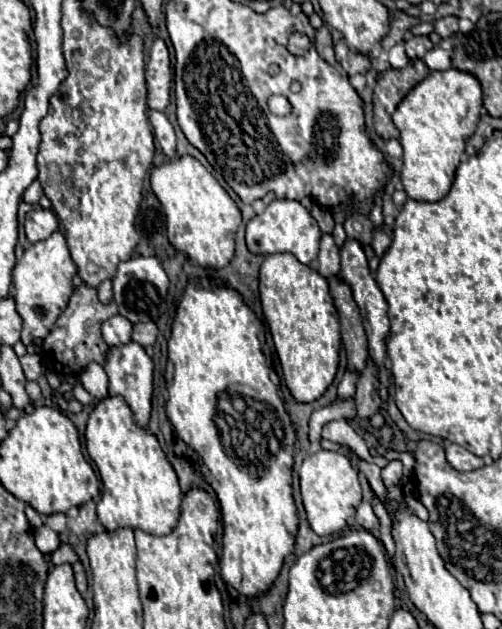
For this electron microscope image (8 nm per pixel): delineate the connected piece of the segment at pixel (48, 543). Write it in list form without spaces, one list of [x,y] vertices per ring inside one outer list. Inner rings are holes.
[[[43,525],[43,527],[39,527],[37,529],[37,535],[35,535],[35,543],[37,543],[37,547],[39,547],[39,551],[41,553],[45,553],[45,555],[49,555],[49,553],[53,553],[59,545],[61,545],[61,541],[59,541],[59,535],[49,527],[49,525]]]

